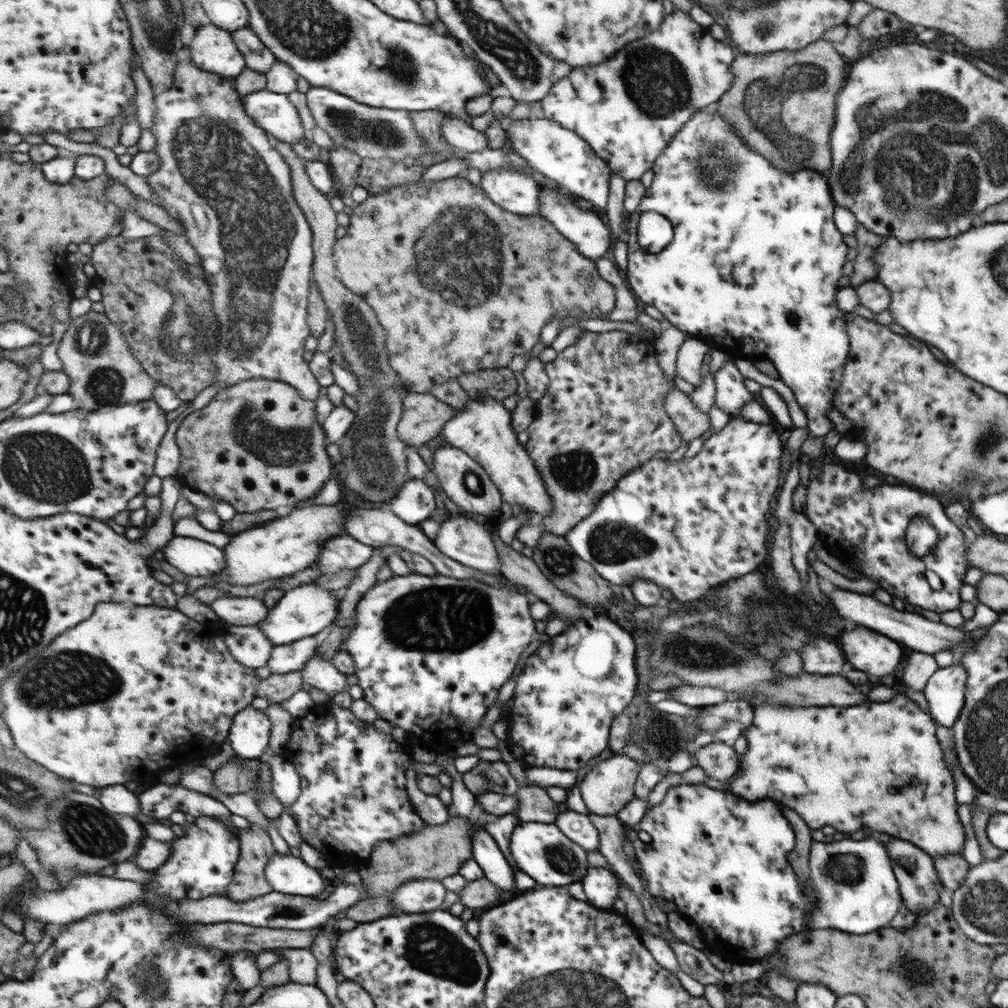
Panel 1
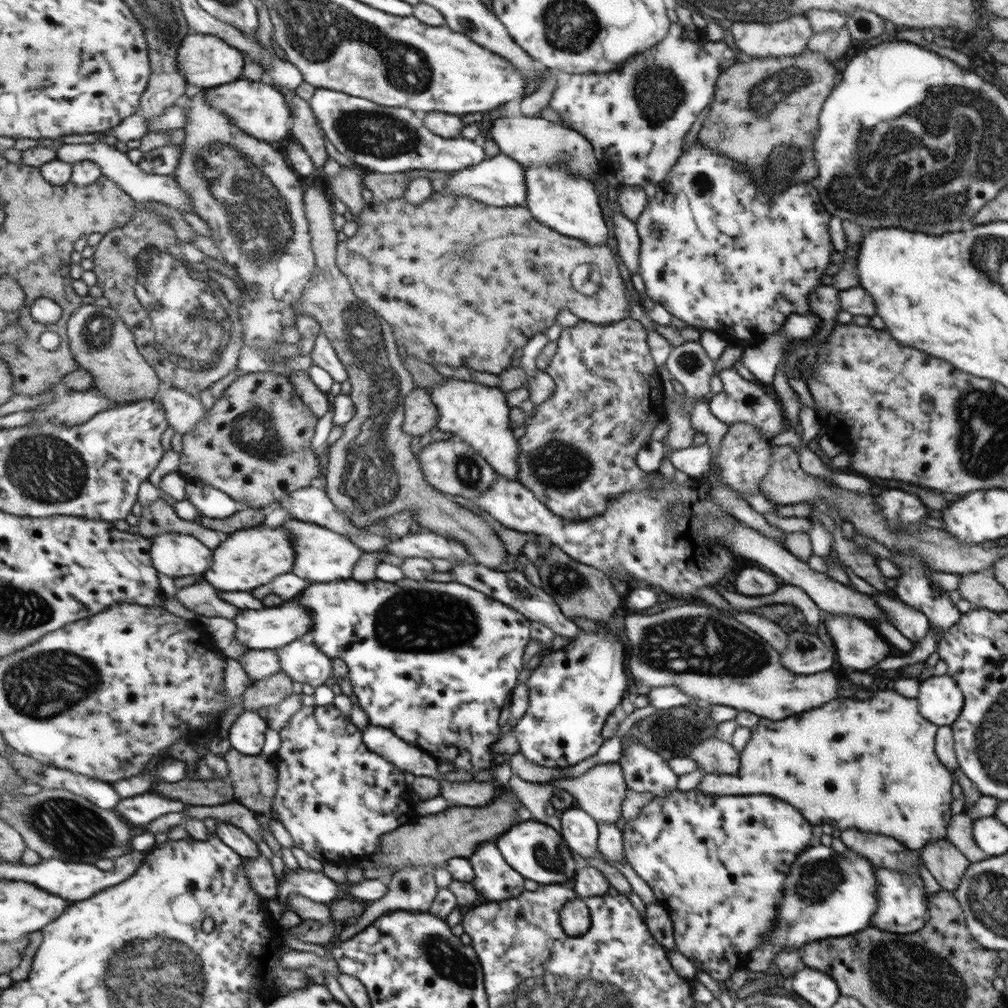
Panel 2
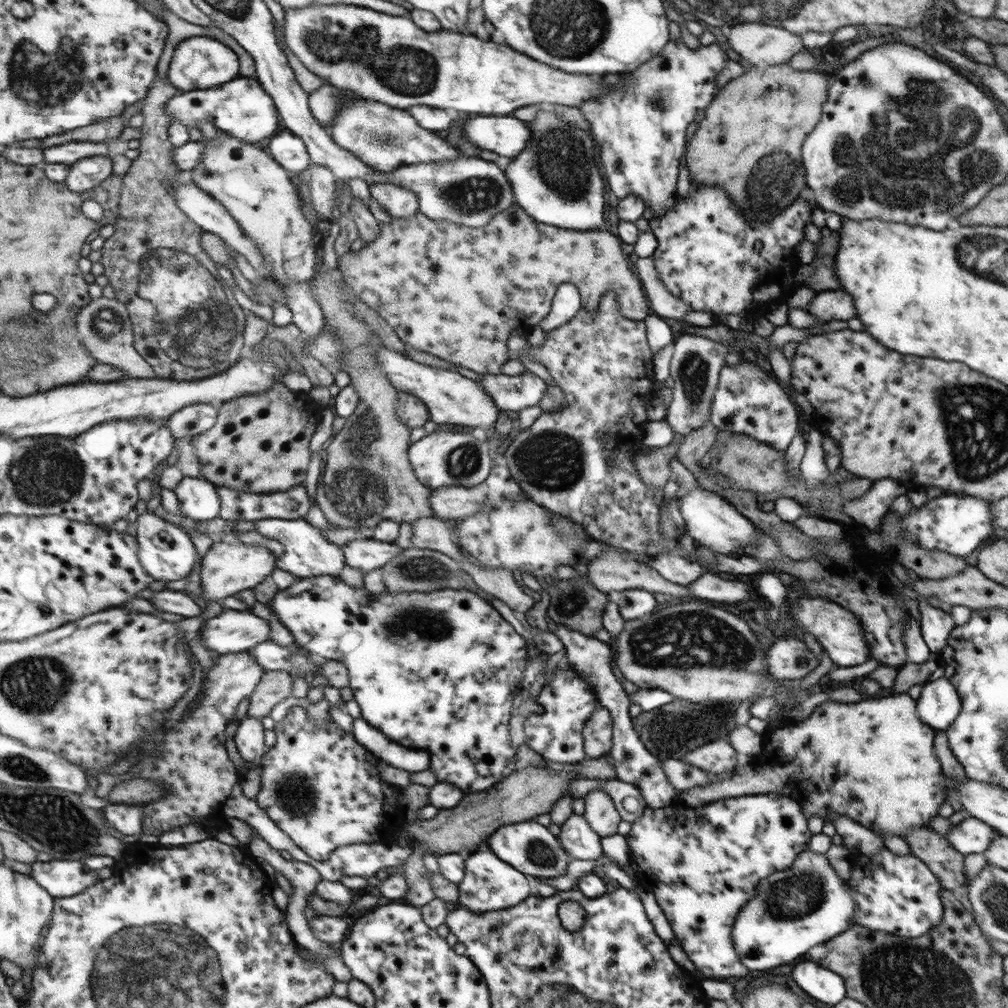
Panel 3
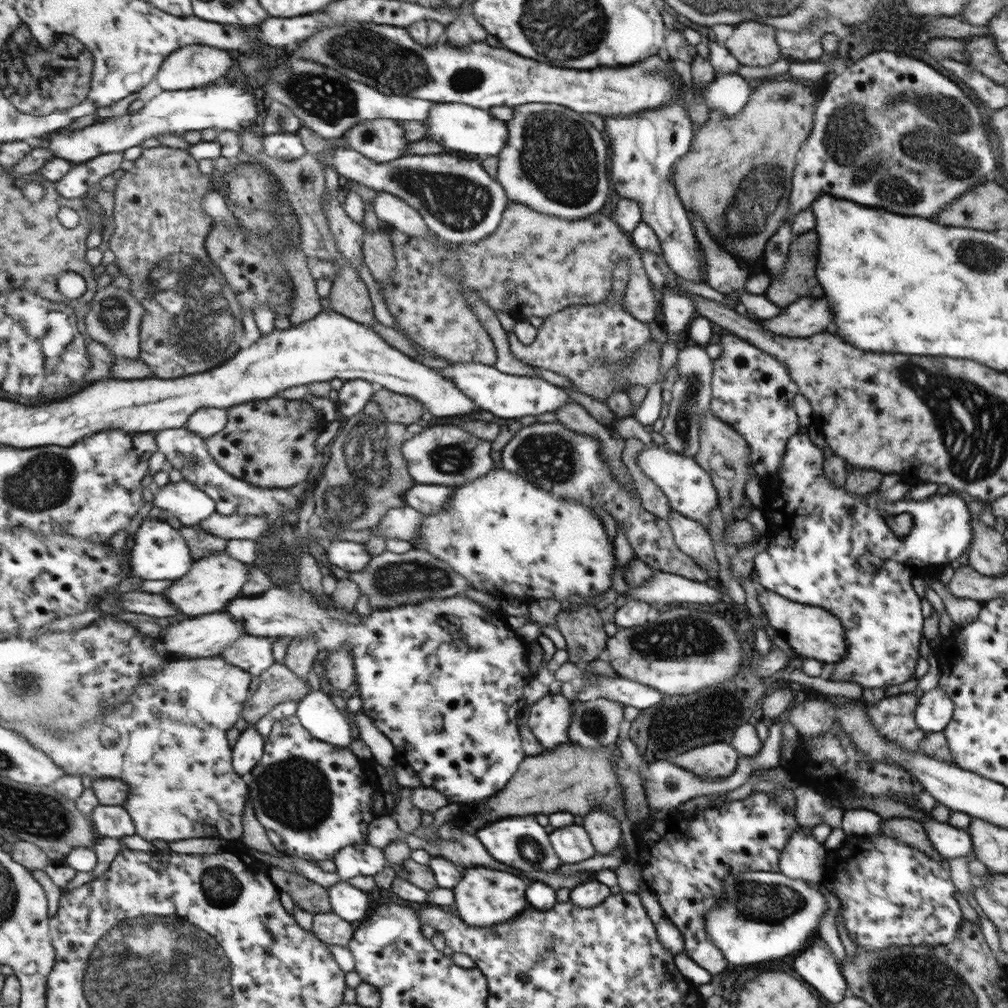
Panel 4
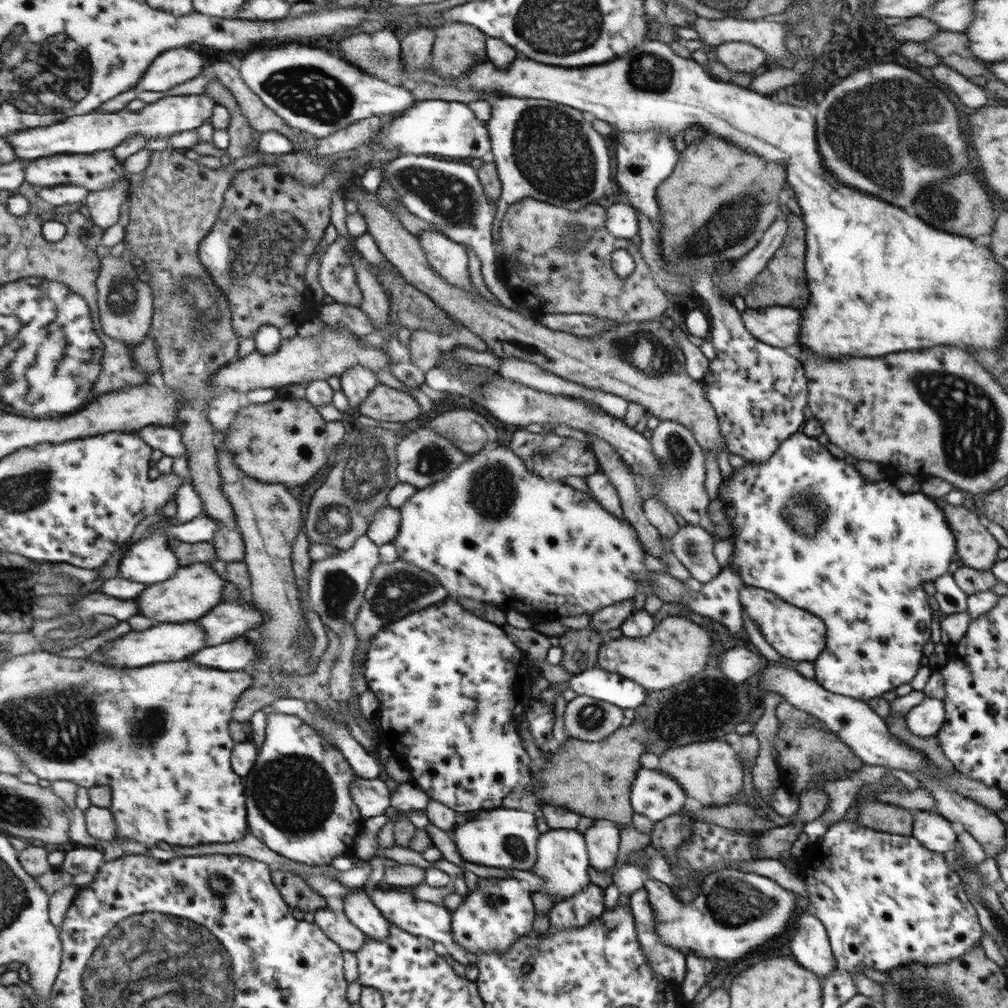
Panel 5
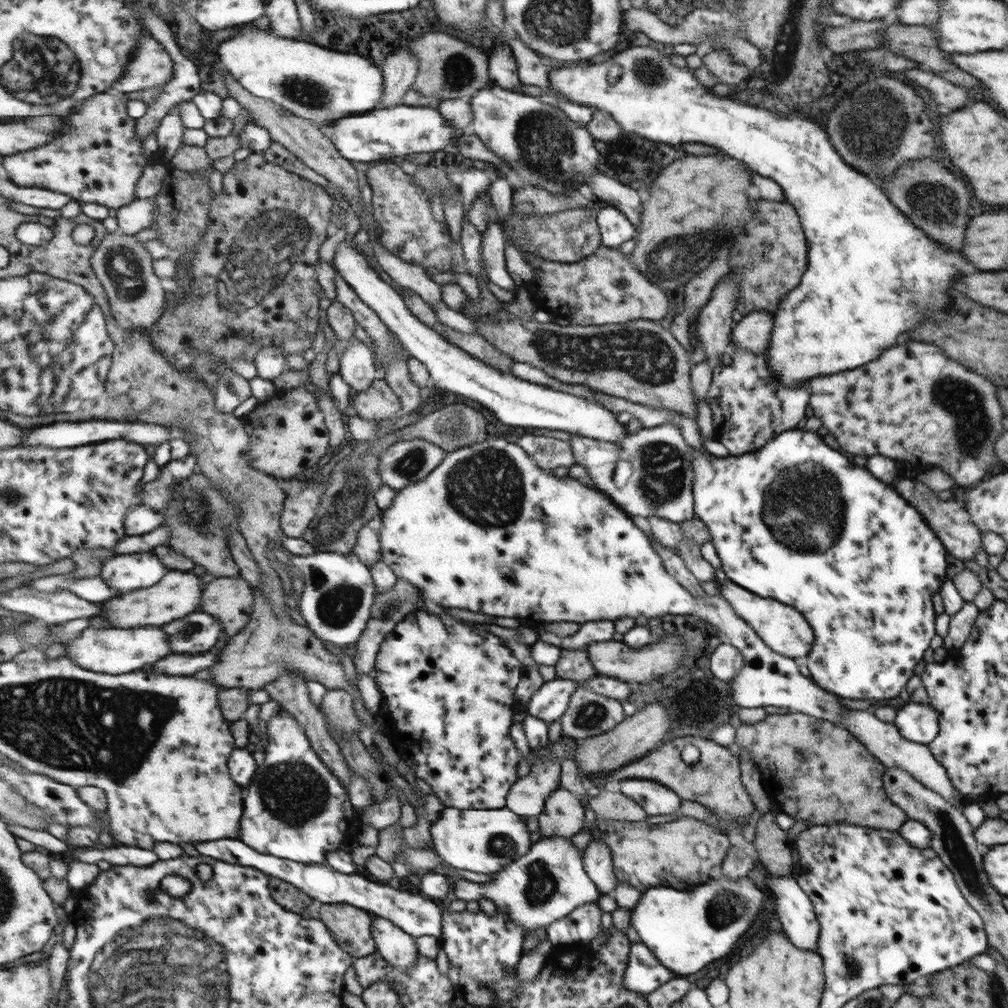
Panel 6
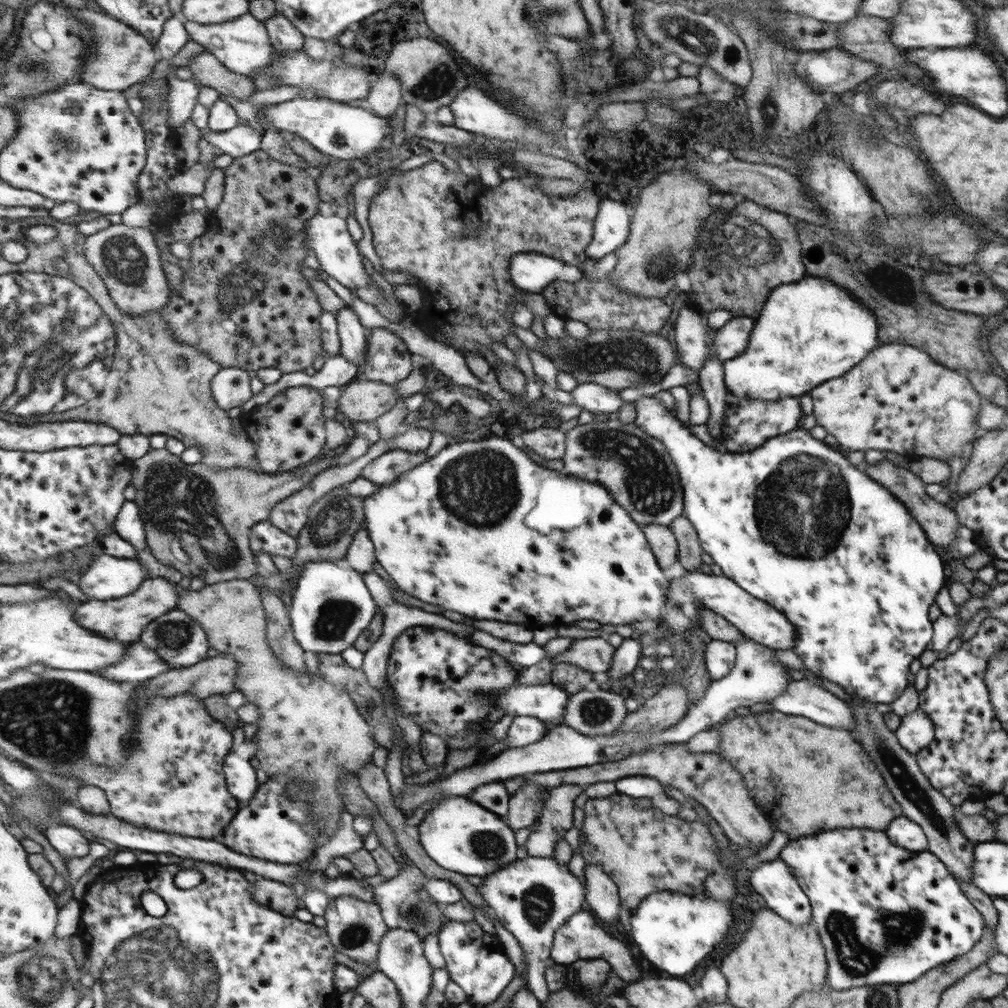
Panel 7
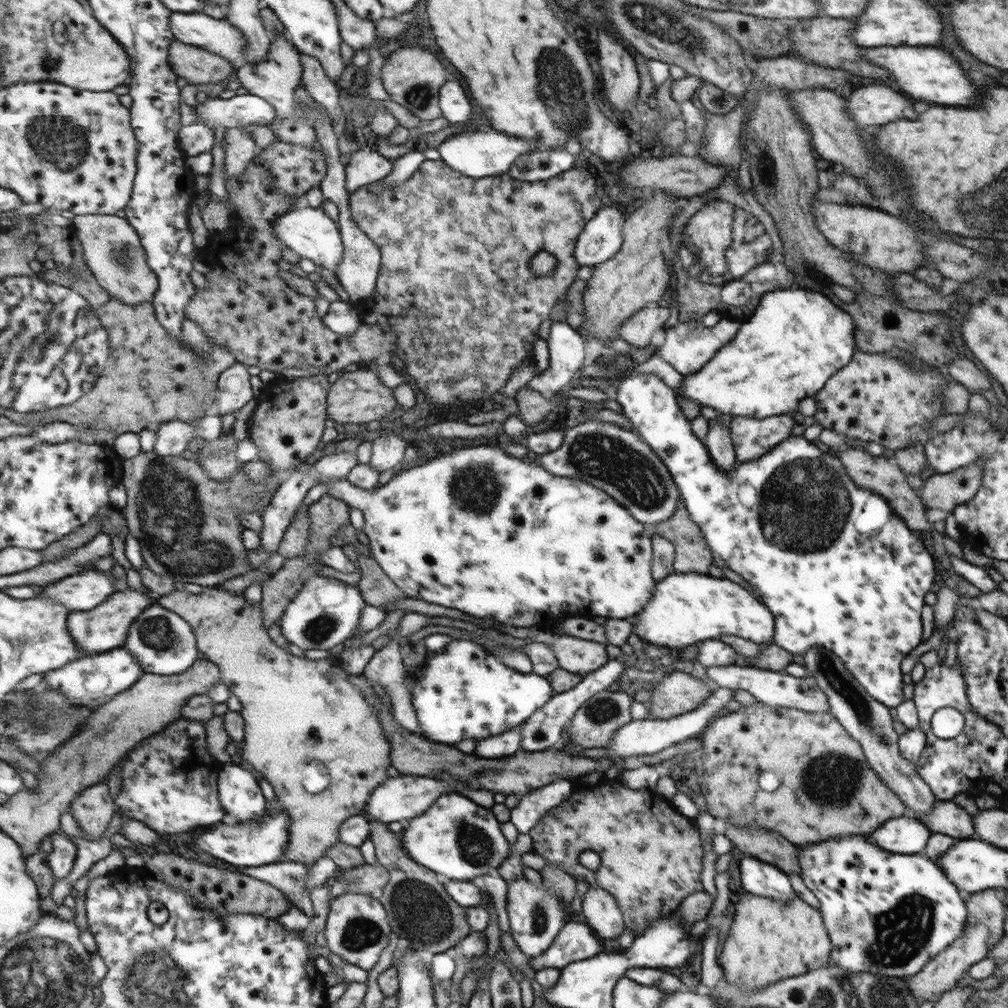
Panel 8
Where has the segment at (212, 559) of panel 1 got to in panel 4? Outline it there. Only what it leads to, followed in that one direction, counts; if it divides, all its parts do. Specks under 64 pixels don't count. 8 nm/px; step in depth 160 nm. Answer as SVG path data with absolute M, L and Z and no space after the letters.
M158 519L144 520L134 536L134 545L130 551L130 564L135 575L143 580L182 579L194 563L190 544L180 529L173 528L169 522Z

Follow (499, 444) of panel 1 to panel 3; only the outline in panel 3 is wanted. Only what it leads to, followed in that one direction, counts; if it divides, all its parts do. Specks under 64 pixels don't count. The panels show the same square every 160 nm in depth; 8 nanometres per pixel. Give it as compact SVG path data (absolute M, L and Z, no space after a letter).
M386 346L378 348L378 365L400 390L423 399L430 408L432 421L439 424L452 424L471 428L481 428L485 432L486 440L494 438L493 426L499 415L491 397L475 381L451 369L435 368L411 357L391 350Z

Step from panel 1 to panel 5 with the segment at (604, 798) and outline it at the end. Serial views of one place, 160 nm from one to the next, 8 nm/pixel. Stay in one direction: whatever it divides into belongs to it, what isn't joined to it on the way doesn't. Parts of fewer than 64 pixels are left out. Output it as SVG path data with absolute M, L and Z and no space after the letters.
M592 819L591 825L582 834L586 846L588 861L591 867L597 871L613 870L615 857L619 848L619 828L609 820Z

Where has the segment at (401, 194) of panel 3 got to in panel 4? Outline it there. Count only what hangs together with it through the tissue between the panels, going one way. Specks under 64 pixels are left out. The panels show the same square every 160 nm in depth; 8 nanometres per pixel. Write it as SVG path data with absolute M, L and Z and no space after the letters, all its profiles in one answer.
M379 192L374 200L374 212L381 222L384 221L391 228L412 237L430 239L433 232L421 214L409 205L406 200L389 194L389 192Z

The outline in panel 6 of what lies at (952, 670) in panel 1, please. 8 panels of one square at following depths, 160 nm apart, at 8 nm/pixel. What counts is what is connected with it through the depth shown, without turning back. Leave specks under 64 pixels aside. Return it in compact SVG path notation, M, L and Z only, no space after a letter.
M928 703L901 705L896 710L893 723L905 740L924 745L933 742L940 729L939 712Z

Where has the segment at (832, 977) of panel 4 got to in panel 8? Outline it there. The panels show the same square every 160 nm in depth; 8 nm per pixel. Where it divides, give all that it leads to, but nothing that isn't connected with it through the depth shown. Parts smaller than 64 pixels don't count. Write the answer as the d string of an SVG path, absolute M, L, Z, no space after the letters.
M745 854L738 869L740 883L746 892L781 902L790 902L796 896L788 875L775 865Z

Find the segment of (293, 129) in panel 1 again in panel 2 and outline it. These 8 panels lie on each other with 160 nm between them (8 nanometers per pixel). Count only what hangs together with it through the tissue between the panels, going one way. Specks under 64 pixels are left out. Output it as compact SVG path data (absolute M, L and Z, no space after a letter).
M240 78L235 82L206 89L206 91L208 92L208 101L230 116L234 123L244 131L251 133L251 136L256 136L259 140L277 146L283 146L291 138L293 134L292 112L288 107L285 94L273 84Z

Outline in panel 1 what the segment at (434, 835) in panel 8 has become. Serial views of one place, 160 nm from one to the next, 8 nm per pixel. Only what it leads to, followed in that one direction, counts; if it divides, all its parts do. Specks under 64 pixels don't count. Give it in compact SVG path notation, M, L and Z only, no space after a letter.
M521 822L515 825L510 834L509 846L516 867L539 884L565 887L586 876L585 850L571 842L553 823Z

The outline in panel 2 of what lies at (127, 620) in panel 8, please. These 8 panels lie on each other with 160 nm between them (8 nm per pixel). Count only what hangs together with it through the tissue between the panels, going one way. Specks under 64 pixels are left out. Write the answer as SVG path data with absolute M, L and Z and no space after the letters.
M258 525L226 536L220 547L214 550L214 563L203 579L219 591L252 592L261 585L273 582L277 576L294 570L295 563L292 534L285 527Z

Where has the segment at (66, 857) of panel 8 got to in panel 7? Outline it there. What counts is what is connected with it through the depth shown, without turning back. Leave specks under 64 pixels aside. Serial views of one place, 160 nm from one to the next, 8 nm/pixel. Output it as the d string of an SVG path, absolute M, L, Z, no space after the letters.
M59 824L47 828L49 842L67 858L88 858L92 853L90 841L85 838L81 829Z

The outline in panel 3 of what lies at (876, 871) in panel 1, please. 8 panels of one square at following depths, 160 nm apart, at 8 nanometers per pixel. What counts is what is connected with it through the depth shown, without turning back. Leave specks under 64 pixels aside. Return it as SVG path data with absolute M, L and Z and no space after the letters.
M803 850L785 870L763 878L756 895L739 910L732 927L735 950L749 970L769 970L791 962L811 946L841 935L854 918L855 903L845 880L837 876L823 853Z

